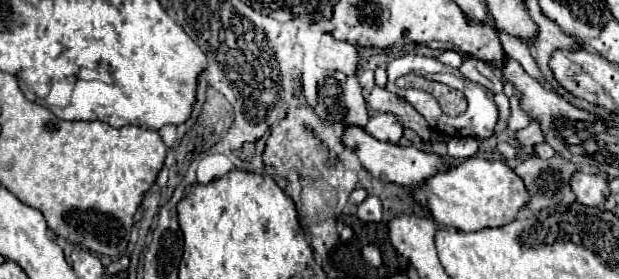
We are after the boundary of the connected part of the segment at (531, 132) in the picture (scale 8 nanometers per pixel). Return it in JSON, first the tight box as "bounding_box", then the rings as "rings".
{"bounding_box":[514,122,546,146],"rings":[[[532,122],[528,128],[516,132],[514,138],[516,138],[516,142],[518,142],[520,146],[536,146],[536,144],[546,142],[544,136],[542,136],[542,128],[538,128],[538,124],[534,124],[534,122]]]}

